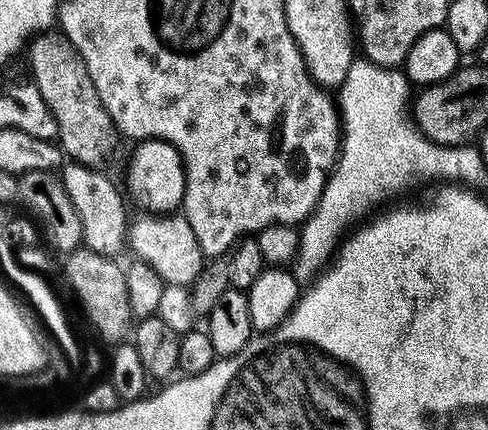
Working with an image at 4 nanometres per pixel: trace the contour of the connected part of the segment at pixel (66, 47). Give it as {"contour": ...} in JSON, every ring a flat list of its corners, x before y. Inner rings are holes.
{"contour":[[47,30,35,35,29,43,29,52,31,79,55,116,55,123,58,124,56,138,68,154,67,157,86,167,105,167,116,148,118,131,98,97,98,90,81,54,69,38,58,30]]}

